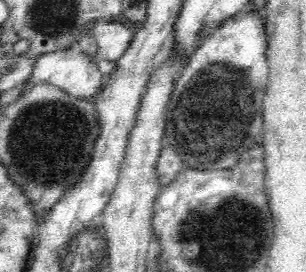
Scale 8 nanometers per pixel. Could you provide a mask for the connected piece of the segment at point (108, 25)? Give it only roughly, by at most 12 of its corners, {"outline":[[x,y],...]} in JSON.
{"outline":[[96,20],[88,31],[100,58],[124,55],[134,29],[124,20]]}

